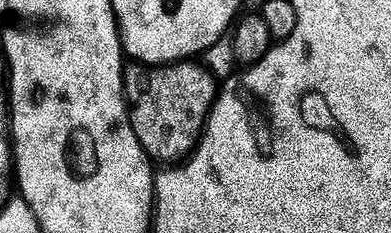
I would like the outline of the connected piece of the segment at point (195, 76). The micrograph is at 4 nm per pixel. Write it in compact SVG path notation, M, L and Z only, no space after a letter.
M195 60L172 62L170 66L131 64L126 67L123 84L131 123L148 158L163 162L159 164L179 164L190 158L221 89L207 67Z

